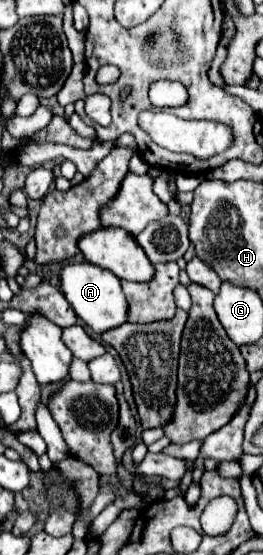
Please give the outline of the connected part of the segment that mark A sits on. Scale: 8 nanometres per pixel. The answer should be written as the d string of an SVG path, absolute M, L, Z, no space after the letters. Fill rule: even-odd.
M85 260L67 264L59 270L59 288L61 288L63 296L67 298L67 302L71 304L71 308L75 310L75 314L93 332L101 334L101 332L107 332L107 330L127 322L127 300L121 292L121 282L113 272L99 268Z

